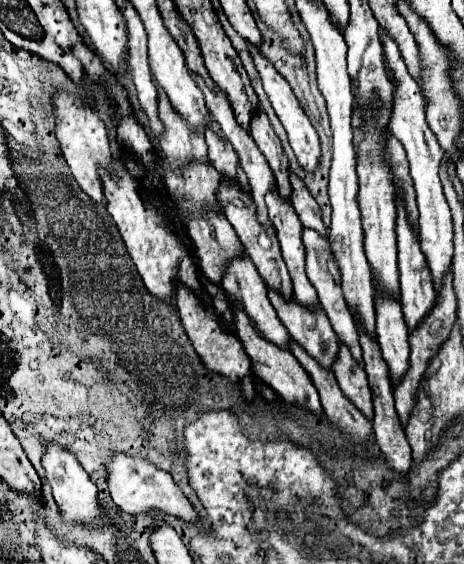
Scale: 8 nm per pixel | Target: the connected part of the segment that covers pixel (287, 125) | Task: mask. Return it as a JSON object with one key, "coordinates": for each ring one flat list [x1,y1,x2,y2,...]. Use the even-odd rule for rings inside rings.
{"coordinates":[[250,46,250,54,254,56,254,62,256,62,256,68,260,72,260,78,262,78,262,84,264,84,264,92,268,94,268,100,272,102,272,108,276,112,276,116,280,118,286,134,288,134,288,140,290,140,290,146,298,158,298,164,306,170,306,172,316,172,316,168,320,166,320,138,316,134,316,130,312,128,308,116,304,114,304,110,300,108,294,92,290,90,288,82,274,70,274,66,270,62,264,60,264,56,260,54,260,50,256,46]]}

